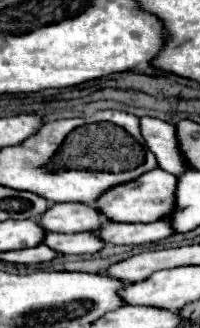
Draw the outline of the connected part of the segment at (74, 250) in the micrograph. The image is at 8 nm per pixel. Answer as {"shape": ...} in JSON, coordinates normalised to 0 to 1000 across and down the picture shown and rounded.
{"shape":[[[240,707],[210,744],[230,744],[240,756],[300,774],[440,774],[440,768],[490,768],[530,750],[460,707],[390,707],[390,713],[250,713]]]}

